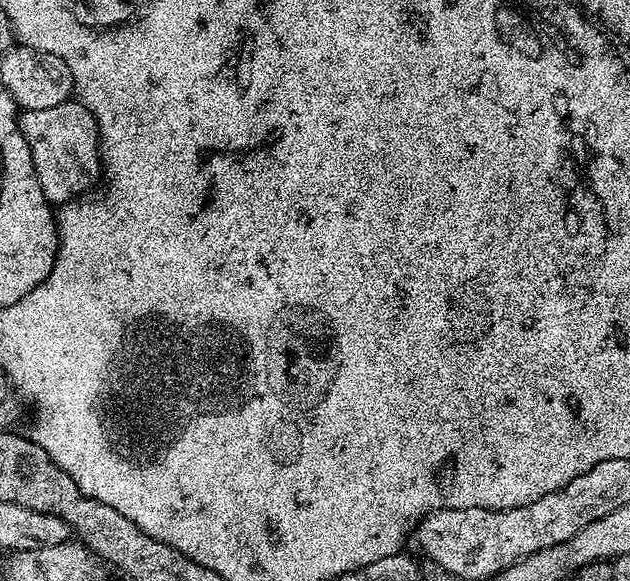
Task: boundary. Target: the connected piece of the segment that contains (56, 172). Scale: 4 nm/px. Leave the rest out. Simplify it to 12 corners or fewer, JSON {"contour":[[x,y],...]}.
{"contour":[[79,100],[26,110],[20,131],[53,204],[102,174],[100,129]]}

